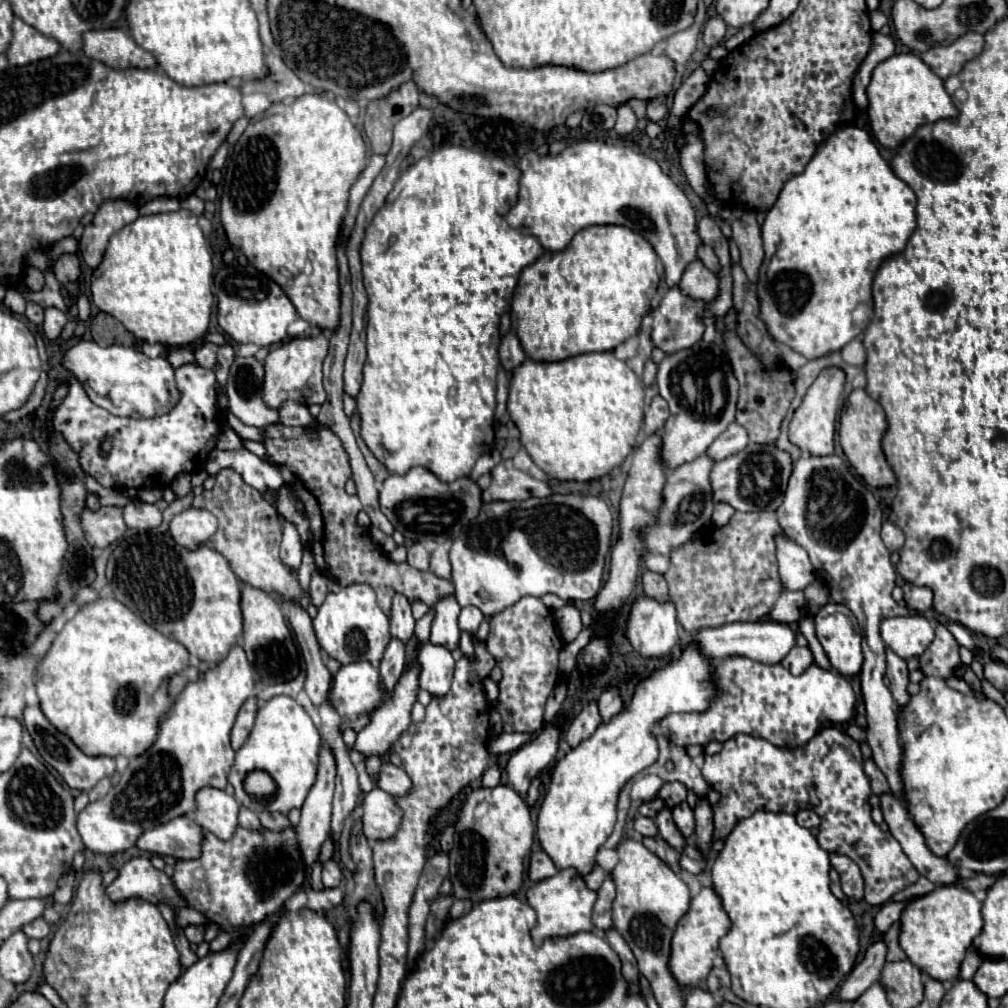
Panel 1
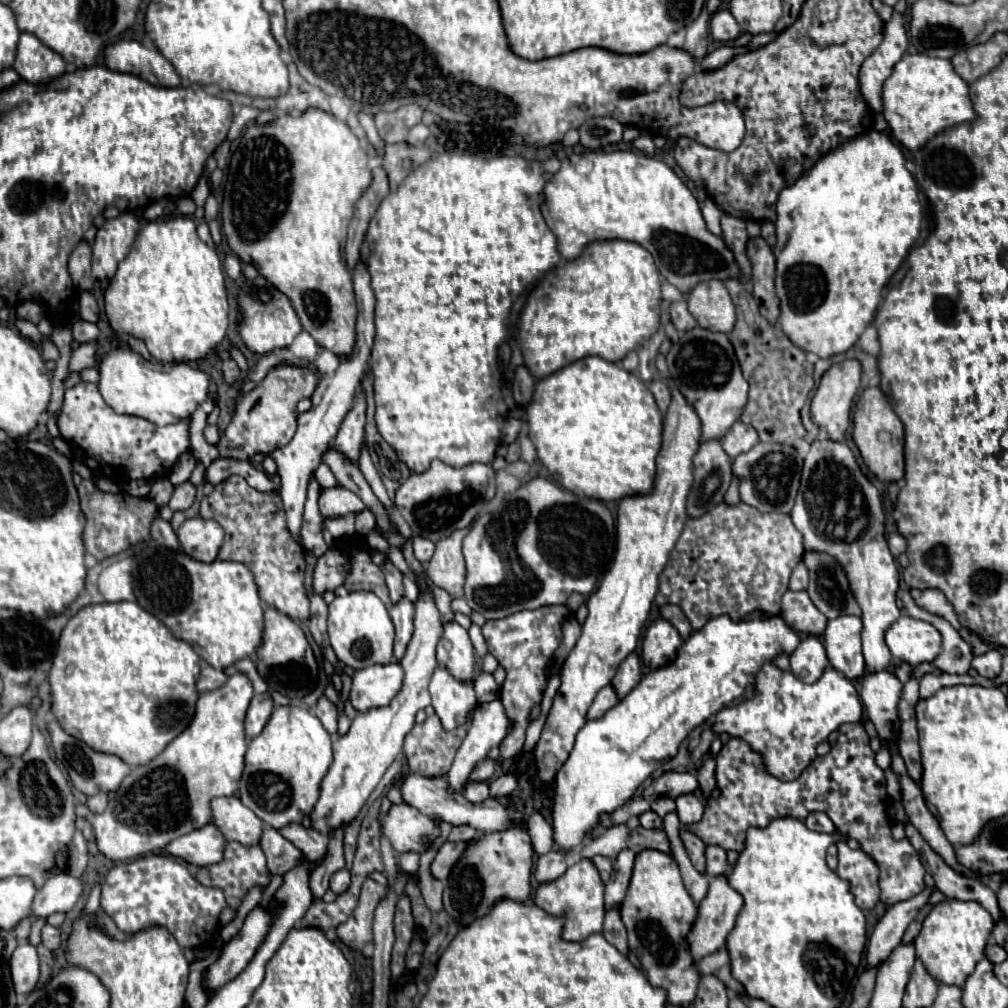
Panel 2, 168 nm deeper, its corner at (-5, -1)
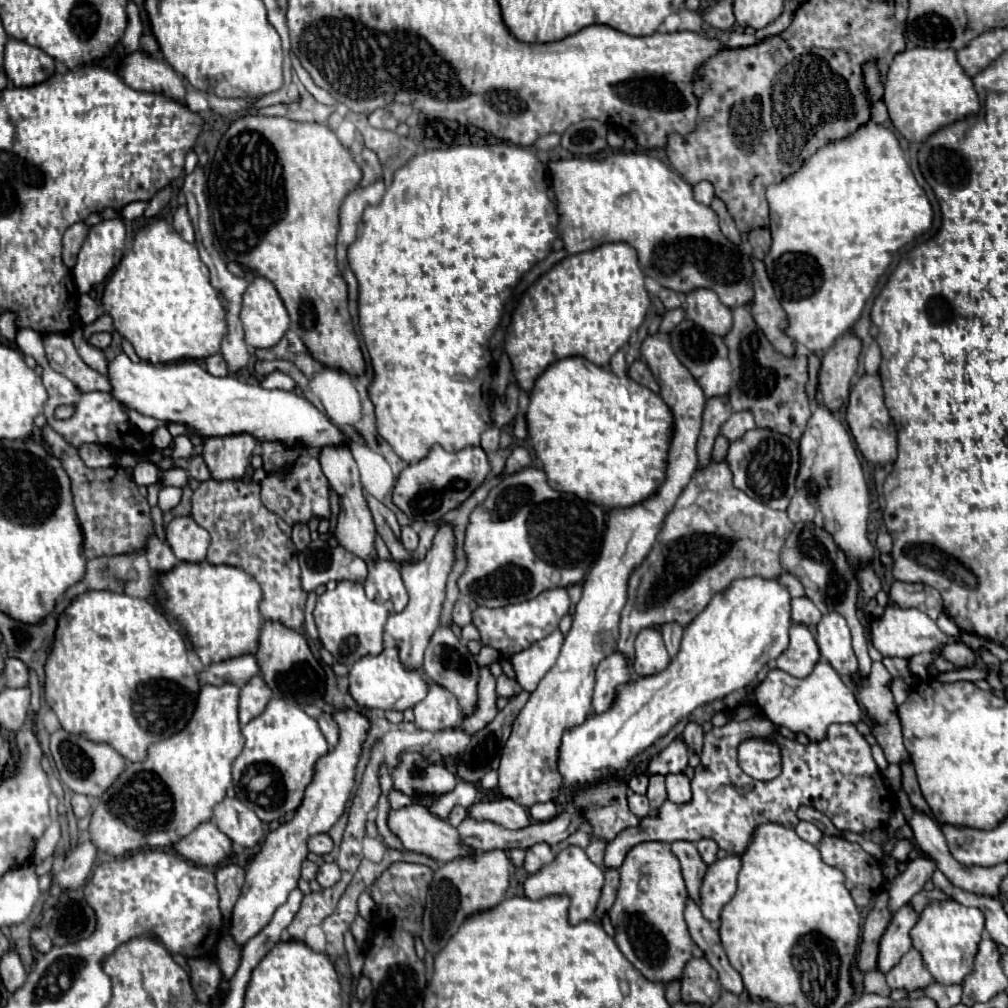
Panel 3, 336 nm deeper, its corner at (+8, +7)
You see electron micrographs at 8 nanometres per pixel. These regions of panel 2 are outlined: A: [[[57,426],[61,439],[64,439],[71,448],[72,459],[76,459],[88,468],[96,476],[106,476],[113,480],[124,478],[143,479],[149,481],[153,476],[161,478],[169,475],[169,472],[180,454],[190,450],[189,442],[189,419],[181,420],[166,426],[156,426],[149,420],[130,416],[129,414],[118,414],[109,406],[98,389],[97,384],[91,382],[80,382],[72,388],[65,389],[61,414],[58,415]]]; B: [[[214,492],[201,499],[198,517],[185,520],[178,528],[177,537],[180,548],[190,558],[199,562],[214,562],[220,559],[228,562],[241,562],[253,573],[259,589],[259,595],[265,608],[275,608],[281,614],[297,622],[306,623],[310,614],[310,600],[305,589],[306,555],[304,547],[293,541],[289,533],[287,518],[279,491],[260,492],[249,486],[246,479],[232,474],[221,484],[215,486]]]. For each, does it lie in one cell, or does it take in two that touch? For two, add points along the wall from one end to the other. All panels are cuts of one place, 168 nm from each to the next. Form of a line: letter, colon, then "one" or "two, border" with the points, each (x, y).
A: one
B: two, border (199, 514), (201, 517), (213, 519), (223, 530), (223, 540), (217, 553), (218, 558)

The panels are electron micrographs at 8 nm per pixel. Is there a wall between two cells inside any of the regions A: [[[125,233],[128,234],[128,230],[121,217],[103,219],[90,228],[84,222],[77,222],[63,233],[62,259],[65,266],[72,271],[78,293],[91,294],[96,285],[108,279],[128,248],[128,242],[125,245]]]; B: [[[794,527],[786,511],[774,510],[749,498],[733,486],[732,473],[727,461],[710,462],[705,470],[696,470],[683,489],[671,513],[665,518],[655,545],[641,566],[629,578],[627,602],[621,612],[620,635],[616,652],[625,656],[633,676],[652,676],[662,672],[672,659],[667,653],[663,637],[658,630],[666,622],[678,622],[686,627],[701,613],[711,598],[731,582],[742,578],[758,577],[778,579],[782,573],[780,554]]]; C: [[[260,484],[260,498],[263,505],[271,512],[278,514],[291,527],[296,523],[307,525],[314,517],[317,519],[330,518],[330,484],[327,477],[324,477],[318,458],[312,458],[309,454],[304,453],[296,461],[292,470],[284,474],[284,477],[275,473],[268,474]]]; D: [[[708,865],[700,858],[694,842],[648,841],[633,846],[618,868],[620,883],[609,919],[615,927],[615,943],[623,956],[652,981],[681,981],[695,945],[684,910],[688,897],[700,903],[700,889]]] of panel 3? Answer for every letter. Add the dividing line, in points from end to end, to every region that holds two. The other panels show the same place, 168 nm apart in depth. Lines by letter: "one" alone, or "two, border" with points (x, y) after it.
A: two, border (88, 227), (79, 249), (71, 270)
B: two, border (657, 627), (643, 627), (636, 634), (633, 642), (634, 656), (630, 665)
C: one
D: two, border (670, 843), (670, 851), (678, 861), (688, 896)

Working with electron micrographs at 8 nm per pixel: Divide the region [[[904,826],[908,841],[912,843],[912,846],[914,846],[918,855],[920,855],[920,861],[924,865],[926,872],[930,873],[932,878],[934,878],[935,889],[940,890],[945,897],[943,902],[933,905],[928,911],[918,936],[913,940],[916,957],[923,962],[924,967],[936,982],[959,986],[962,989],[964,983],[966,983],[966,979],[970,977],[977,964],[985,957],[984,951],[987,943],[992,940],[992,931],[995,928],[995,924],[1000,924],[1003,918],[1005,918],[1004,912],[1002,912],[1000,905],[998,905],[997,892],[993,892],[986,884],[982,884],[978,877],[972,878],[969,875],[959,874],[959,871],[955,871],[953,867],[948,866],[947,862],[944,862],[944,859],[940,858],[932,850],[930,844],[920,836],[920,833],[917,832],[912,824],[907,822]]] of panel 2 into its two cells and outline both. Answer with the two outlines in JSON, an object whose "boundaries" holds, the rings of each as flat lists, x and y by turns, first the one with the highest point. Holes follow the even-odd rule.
{"boundaries":[[[907,822,904,826,908,841,920,855,920,861,926,872,934,878,935,889,940,890,948,899,978,902,990,912,995,923,1000,924,1003,921,1004,912,998,905,997,892,993,892,986,884,982,884,978,877,972,878,969,875,959,874,959,871,948,866,947,862,932,850,930,844,920,836,912,824]],[[945,898,943,902,933,905,922,923,922,928,913,940,917,959,921,960,928,973,936,982,959,986,963,988,966,979,970,977,977,964,985,957,987,943,992,940,992,931,995,928,995,920,988,910,974,901,962,901]]]}

